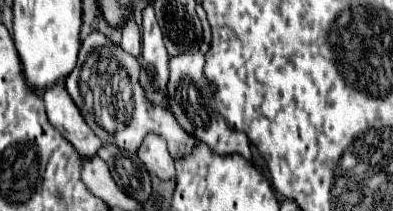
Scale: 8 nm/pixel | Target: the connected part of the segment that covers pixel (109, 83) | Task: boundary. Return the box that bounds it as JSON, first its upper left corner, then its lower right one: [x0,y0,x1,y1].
[66,31,194,159]

